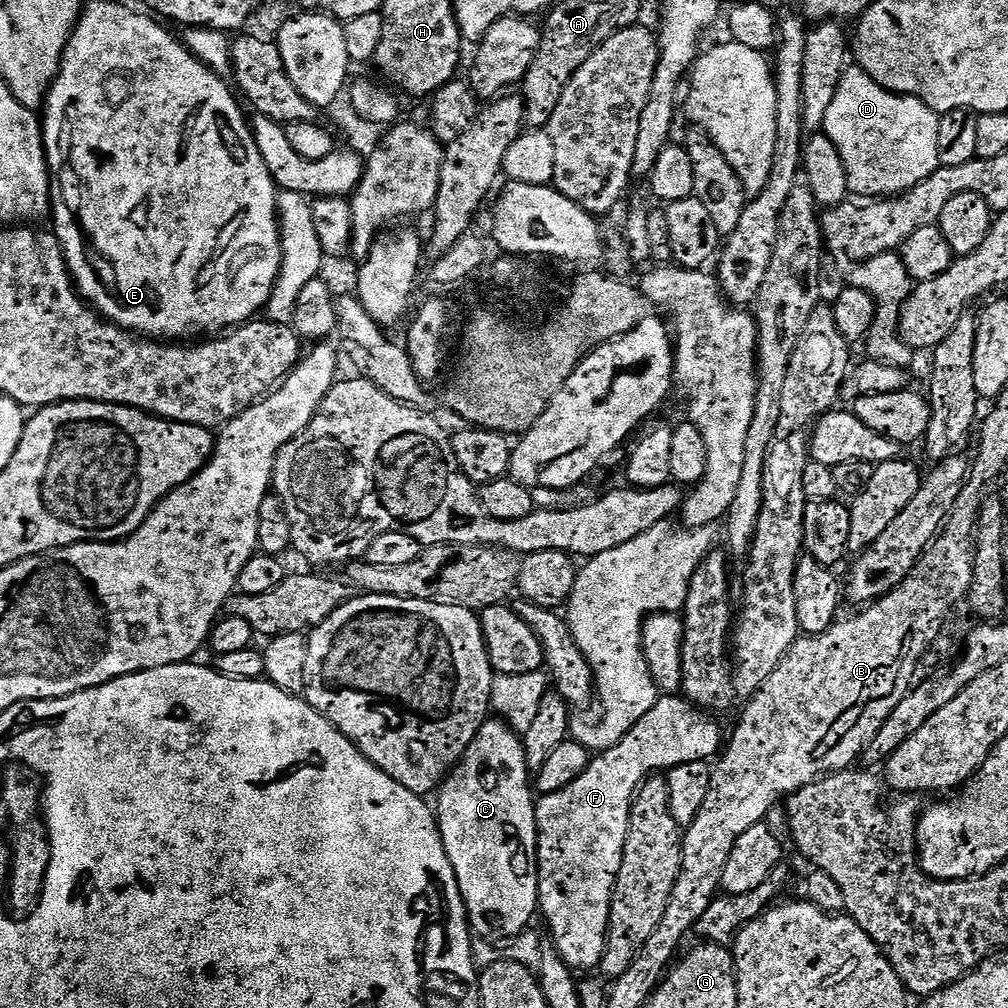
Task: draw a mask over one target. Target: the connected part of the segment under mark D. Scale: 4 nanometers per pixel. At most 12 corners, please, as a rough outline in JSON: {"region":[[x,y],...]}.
{"region":[[845,71],[826,110],[849,191],[930,178],[940,116]]}

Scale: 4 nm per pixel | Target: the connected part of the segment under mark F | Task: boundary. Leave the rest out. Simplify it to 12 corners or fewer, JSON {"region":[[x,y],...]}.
{"region":[[661,695],[539,797],[538,912],[599,969],[636,789],[711,761],[720,728]]}

